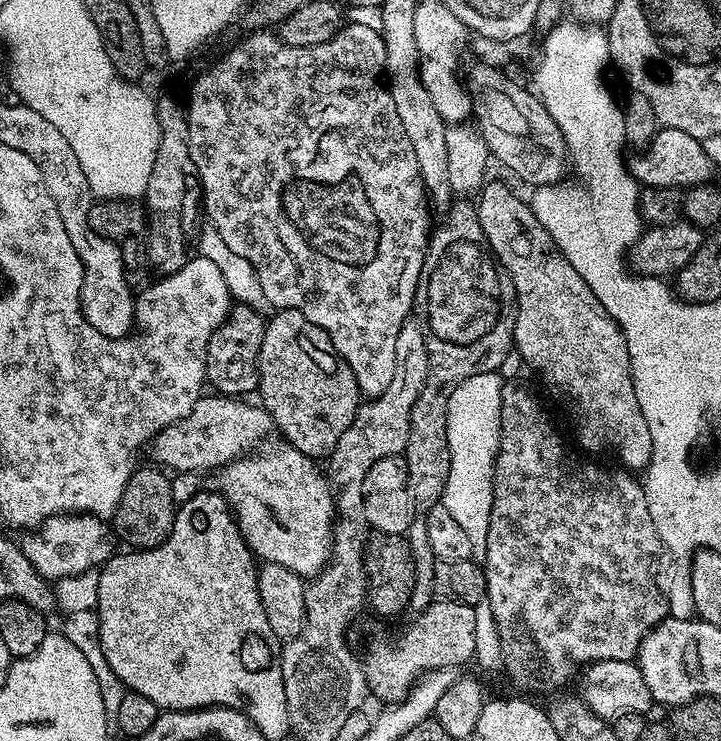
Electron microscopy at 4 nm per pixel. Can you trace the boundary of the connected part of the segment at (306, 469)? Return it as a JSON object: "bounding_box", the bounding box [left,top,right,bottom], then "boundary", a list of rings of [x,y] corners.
{"bounding_box":[218,443,336,578],"boundary":[[[289,443],[281,445],[281,448],[272,448],[269,452],[260,450],[225,464],[218,472],[219,491],[232,507],[240,535],[261,561],[286,566],[286,570],[294,570],[294,574],[311,578],[332,559],[336,502],[321,465],[319,468],[313,457],[302,455]]]}

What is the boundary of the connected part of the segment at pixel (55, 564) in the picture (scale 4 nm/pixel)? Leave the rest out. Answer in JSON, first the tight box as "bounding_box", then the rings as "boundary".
{"bounding_box":[22,514,114,582],"boundary":[[[87,514],[52,516],[31,534],[25,535],[28,537],[22,540],[22,547],[34,570],[38,570],[45,580],[55,582],[67,576],[99,569],[113,555],[114,532],[104,524],[107,523],[101,517]]]}

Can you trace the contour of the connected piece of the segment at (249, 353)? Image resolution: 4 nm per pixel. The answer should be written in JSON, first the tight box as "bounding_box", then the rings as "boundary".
{"bounding_box":[204,303,266,398],"boundary":[[[237,303],[228,317],[214,330],[206,350],[206,370],[204,371],[207,383],[212,384],[217,393],[237,398],[247,397],[247,392],[255,393],[260,387],[260,351],[266,320],[263,315],[257,314],[245,304]]]}

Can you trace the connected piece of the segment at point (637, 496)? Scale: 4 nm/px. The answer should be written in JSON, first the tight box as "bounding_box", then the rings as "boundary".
{"bounding_box":[482,383,668,688],"boundary":[[[505,383],[502,388],[502,406],[501,406],[501,438],[500,445],[497,448],[496,464],[493,466],[493,508],[490,510],[490,530],[486,534],[486,558],[482,563],[484,569],[484,577],[488,579],[488,595],[486,601],[490,610],[493,611],[494,622],[497,623],[498,634],[501,638],[501,654],[503,656],[503,667],[508,667],[508,676],[520,688],[532,688],[535,684],[544,684],[547,680],[552,680],[556,676],[556,660],[560,664],[564,664],[568,660],[568,656],[574,663],[579,666],[587,666],[597,660],[632,660],[639,653],[640,644],[644,641],[647,632],[651,632],[653,628],[662,623],[668,616],[668,597],[665,589],[656,581],[656,560],[665,559],[666,549],[662,538],[658,534],[658,530],[654,530],[654,518],[650,518],[650,506],[646,506],[646,494],[644,493],[644,485],[639,479],[635,480],[631,471],[625,470],[623,467],[603,468],[600,464],[591,464],[588,460],[579,460],[574,453],[568,452],[568,448],[564,445],[562,437],[556,433],[554,425],[548,421],[546,413],[540,409],[540,404],[523,388],[520,384]]]}

